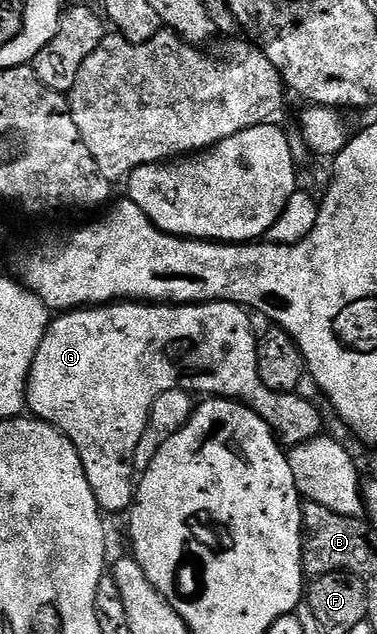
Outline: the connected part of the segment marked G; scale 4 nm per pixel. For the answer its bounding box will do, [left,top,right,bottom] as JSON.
[27,300,324,513]

